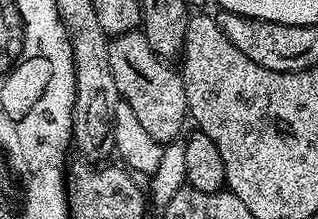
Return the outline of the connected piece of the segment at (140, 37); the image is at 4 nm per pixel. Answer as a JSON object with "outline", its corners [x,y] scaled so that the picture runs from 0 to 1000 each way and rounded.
{"outline":[[[418,137],[340,187],[346,228],[346,338],[358,338],[358,393],[371,393],[381,461],[421,502],[437,566],[506,667],[528,662],[569,616],[579,548],[594,543],[579,352],[538,311],[519,260],[484,247],[459,192],[450,142]]]}

